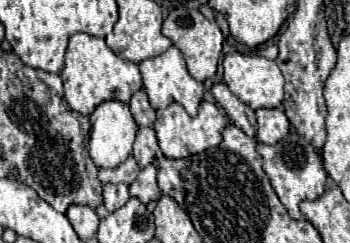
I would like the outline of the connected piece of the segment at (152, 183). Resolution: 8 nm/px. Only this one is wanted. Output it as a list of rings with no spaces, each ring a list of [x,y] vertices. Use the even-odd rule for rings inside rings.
[[[150,165],[150,167],[144,167],[138,175],[138,179],[130,185],[130,195],[140,199],[144,205],[150,203],[150,201],[158,201],[160,199],[160,189],[158,189],[158,183],[156,183],[156,167]]]

